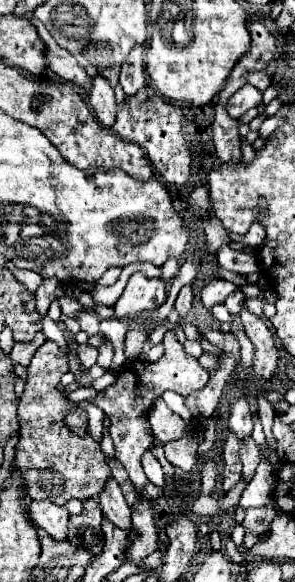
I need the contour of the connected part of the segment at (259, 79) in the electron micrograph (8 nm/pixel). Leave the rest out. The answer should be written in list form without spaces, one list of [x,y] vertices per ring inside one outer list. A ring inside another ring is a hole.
[[[249,72],[247,74],[247,82],[253,84],[257,90],[265,92],[269,88],[269,84],[271,84],[271,78],[265,72]]]

